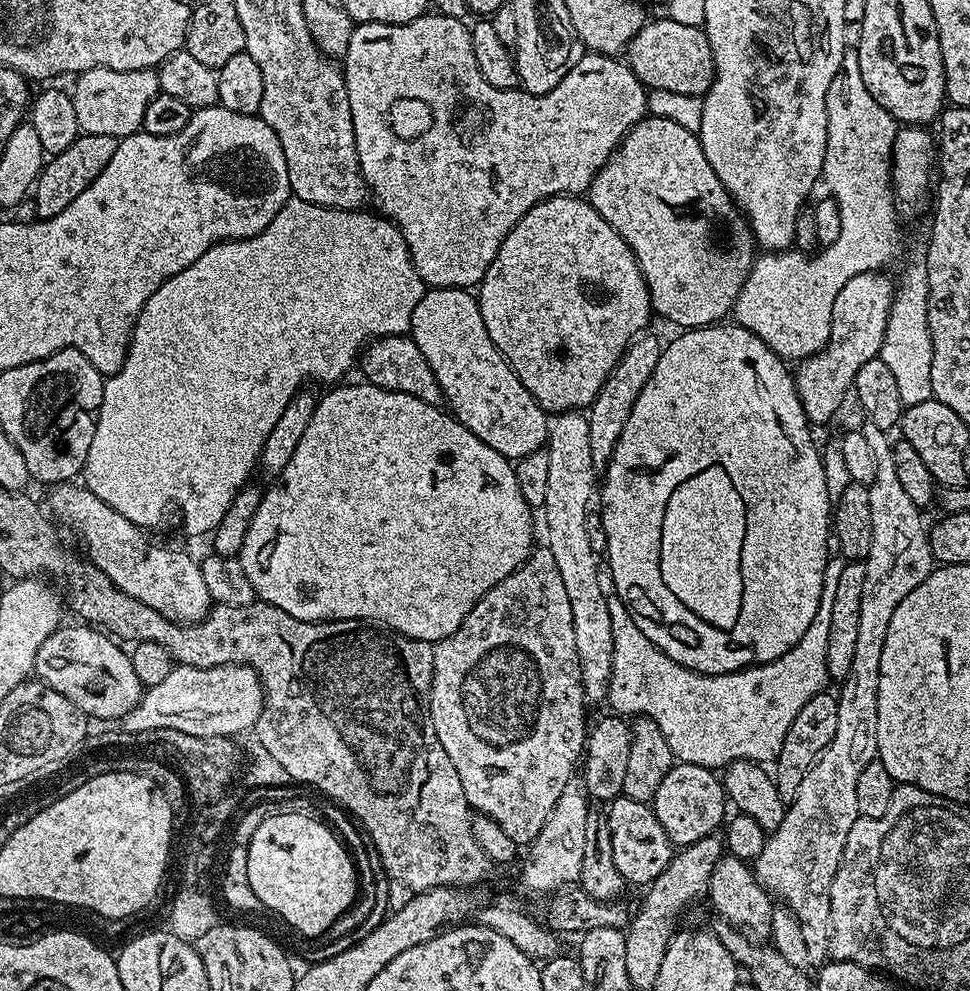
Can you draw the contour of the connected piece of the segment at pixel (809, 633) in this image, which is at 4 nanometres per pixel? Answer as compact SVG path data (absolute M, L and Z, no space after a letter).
M839 554L833 555L829 559L827 566L824 568L824 585L822 586L822 598L818 606L818 614L814 614L814 622L810 622L810 630L806 630L806 634L802 634L802 638L798 638L796 645L790 650L786 650L786 654L782 654L778 659L772 660L768 664L758 664L751 668L741 668L738 672L727 672L726 674L718 674L717 676L695 672L678 662L674 662L674 658L670 658L662 650L658 650L658 646L654 646L654 642L650 642L650 638L646 638L646 634L642 634L642 630L638 630L634 618L630 618L630 614L626 610L624 603L616 595L609 595L610 634L614 634L614 662L610 670L610 682L608 683L608 695L606 697L606 704L612 707L609 709L613 713L625 718L649 716L658 726L658 730L662 730L662 738L666 738L666 746L670 746L673 757L681 764L693 764L694 766L702 766L703 768L722 770L730 762L734 762L735 760L775 761L782 750L782 742L786 738L786 730L790 730L790 722L794 722L794 718L798 718L798 710L802 710L802 706L806 706L806 702L810 702L810 698L814 698L819 692L823 692L829 687L830 677L826 668L826 641L830 639L830 613L832 603L834 602L834 589L838 586L838 577L842 575L845 563L844 557Z

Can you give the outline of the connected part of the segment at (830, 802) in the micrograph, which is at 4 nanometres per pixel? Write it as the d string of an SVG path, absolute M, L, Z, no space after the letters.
M870 423L863 425L862 431L866 442L870 442L870 446L874 453L874 458L878 462L878 471L874 482L868 485L868 493L870 494L870 519L874 521L874 542L870 542L870 554L868 559L864 561L866 566L866 586L862 586L862 610L858 621L858 643L856 652L854 653L854 663L850 665L850 674L846 674L846 678L839 685L840 692L836 696L838 702L838 730L834 730L834 738L830 742L830 746L826 746L826 750L814 762L814 766L806 774L806 778L802 778L802 786L798 786L796 797L787 805L784 817L782 818L782 826L778 826L778 830L774 830L764 841L764 849L762 854L758 854L758 858L754 861L754 871L756 880L765 888L768 895L775 898L777 901L783 902L786 907L793 912L798 918L798 922L802 926L802 934L806 937L806 954L808 955L809 965L820 966L829 959L828 947L830 946L830 938L832 937L832 923L830 922L830 888L834 882L834 876L838 874L840 863L844 857L844 847L846 846L846 838L850 834L850 826L854 826L854 822L860 816L858 810L858 774L862 774L862 769L872 760L877 759L876 747L878 746L878 674L882 670L882 646L886 646L886 629L890 626L890 617L894 615L894 610L898 610L902 598L906 598L906 594L910 594L910 590L914 590L914 586L918 586L931 574L934 561L932 558L932 547L928 541L929 529L924 528L924 520L922 517L922 509L914 502L910 502L906 490L902 487L902 482L898 479L898 473L894 466L894 454L892 453L893 441L888 440L889 433L885 429L874 426Z

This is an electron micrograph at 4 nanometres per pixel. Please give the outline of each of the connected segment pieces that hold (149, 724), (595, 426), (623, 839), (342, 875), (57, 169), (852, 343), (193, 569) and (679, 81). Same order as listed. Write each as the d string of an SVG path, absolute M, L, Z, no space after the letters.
M181 664L174 666L170 670L169 676L163 682L158 682L158 686L147 689L143 693L140 701L134 706L132 710L124 717L118 720L119 731L127 732L129 734L139 734L142 732L149 732L150 730L182 730L182 734L194 734L195 736L226 736L229 738L236 738L239 732L255 729L258 718L262 714L262 706L264 705L264 687L260 684L260 676L254 669L249 668L247 664L223 664L222 666L214 666L213 668L199 668L198 666L186 666Z
M641 334L628 345L622 358L614 366L612 373L602 382L602 390L592 399L587 409L588 425L590 426L590 455L594 458L597 470L607 468L614 454L614 446L618 446L618 438L626 422L630 418L630 410L634 410L634 402L638 402L638 394L642 394L642 386L650 382L650 374L654 374L654 366L658 366L658 358L662 340L656 336Z
M621 794L607 805L606 815L618 873L629 885L652 884L654 878L658 878L658 874L662 874L662 870L666 870L666 866L672 861L674 846L666 830L662 830L658 818L652 813L651 803L634 802L634 798Z
M280 814L268 817L254 831L248 846L248 873L250 886L258 894L265 909L277 912L290 927L304 936L318 938L334 923L338 914L345 912L356 899L358 881L356 868L339 836L323 819L303 817L302 814Z
M81 134L77 140L70 142L67 150L62 150L62 154L51 157L34 185L35 215L39 219L49 220L62 214L62 210L66 210L66 206L70 206L70 202L74 202L74 198L78 198L78 194L82 194L82 190L86 190L86 186L102 174L102 170L106 170L106 162L114 158L114 150L118 150L119 145L120 140L110 134Z
M887 271L863 272L850 278L850 282L838 290L838 298L834 298L832 303L832 325L824 349L795 365L798 398L806 410L808 423L813 426L826 423L843 406L844 399L847 396L849 399L853 391L858 370L862 370L866 362L877 359L884 349L892 297L897 290L894 280L892 284L891 278L884 272Z
M65 482L55 485L51 492L51 511L56 511L80 535L80 540L88 551L85 552L87 559L91 560L94 566L98 566L98 570L102 570L102 574L106 574L106 578L110 578L110 582L114 582L118 590L130 594L130 598L138 598L138 602L146 602L146 606L158 610L160 614L176 621L177 624L196 624L207 616L214 601L210 590L206 590L206 581L202 579L202 570L195 559L192 561L184 552L175 552L172 548L159 548L158 545L151 544L144 537L147 536L145 529L130 522L130 518L122 518L118 510L106 506L106 502L102 502L102 498L98 498L98 494L94 494L87 486Z
M649 19L634 34L626 49L626 63L644 83L645 89L670 90L670 94L690 94L703 98L714 82L714 54L703 27L682 20Z

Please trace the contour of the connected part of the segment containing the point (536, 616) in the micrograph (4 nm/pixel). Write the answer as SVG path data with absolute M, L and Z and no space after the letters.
M546 546L533 547L531 554L524 559L523 566L502 578L498 586L491 588L481 600L476 601L474 610L466 614L462 626L458 626L454 634L435 641L432 653L434 670L430 690L430 718L434 722L434 734L438 734L438 742L442 742L442 750L446 750L450 762L454 762L454 770L458 770L458 778L462 778L462 790L468 799L469 808L492 819L517 846L531 844L548 821L550 810L554 810L562 790L566 790L566 786L574 778L575 772L572 771L575 768L577 771L590 729L590 720L584 717L586 697L578 662L578 646L574 643L574 613L570 610L570 598L566 595L566 586L562 583L562 574L554 562L554 554L550 554Z

